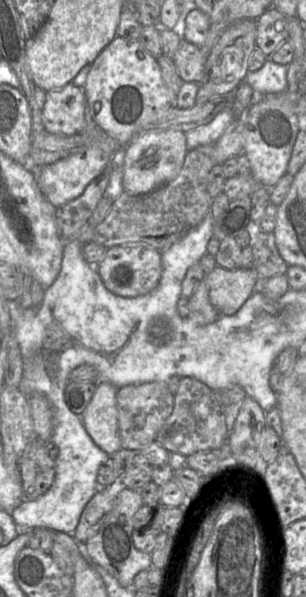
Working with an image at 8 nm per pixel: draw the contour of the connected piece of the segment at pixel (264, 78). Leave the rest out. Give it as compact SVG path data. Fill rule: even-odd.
M269 57L256 71L248 71L244 80L255 94L282 93L287 90L287 66L273 62Z

